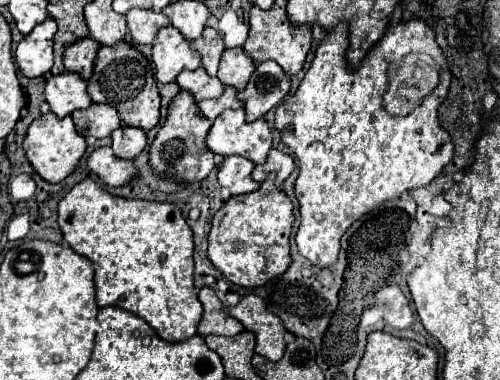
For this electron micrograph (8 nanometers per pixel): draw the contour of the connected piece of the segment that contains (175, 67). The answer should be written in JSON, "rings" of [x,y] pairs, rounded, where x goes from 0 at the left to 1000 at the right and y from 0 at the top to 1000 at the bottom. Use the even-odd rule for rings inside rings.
{"rings":[[[318,74],[306,111],[306,168],[318,216],[350,216],[362,184],[394,184],[402,174],[402,147],[378,111],[354,84],[354,74]]]}

